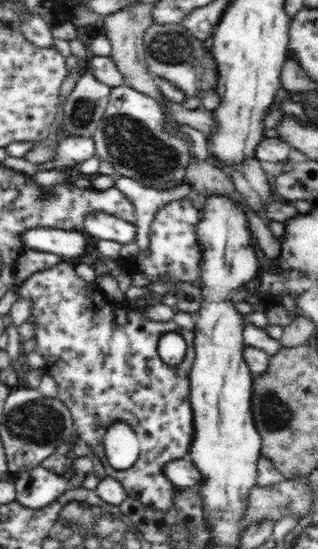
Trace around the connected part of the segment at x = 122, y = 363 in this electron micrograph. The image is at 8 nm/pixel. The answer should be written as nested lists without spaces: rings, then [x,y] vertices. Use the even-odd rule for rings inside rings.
[[[68,261],[30,276],[17,297],[31,301],[31,316],[28,320],[33,323],[36,351],[44,358],[43,370],[53,377],[58,385],[57,398],[72,414],[74,438],[82,448],[92,450],[103,461],[103,466],[108,468],[104,447],[106,427],[118,419],[130,425],[139,438],[142,449],[133,467],[112,472],[114,480],[122,484],[128,498],[138,499],[146,508],[150,507],[156,512],[170,512],[175,501],[176,487],[166,477],[163,468],[170,461],[188,457],[189,447],[193,443],[194,431],[189,400],[189,373],[195,360],[193,332],[180,328],[170,318],[156,318],[154,321],[137,318],[135,313],[122,303],[107,300],[95,283],[80,278],[74,270],[74,264]],[[166,332],[178,332],[187,343],[183,362],[176,367],[164,363],[158,354],[158,341]]]

